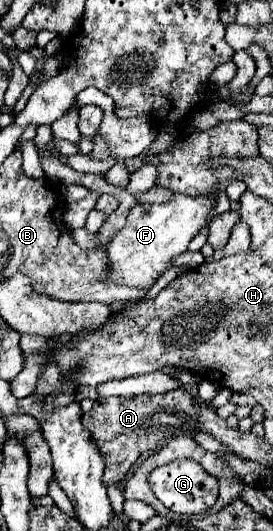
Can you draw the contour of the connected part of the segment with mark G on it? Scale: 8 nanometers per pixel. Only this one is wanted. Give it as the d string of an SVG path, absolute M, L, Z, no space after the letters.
M179 458L173 460L161 468L155 468L149 476L149 484L155 492L155 496L171 510L177 514L203 514L207 512L215 500L217 500L217 480L213 476L209 476L201 464L197 464L195 460L189 458Z

